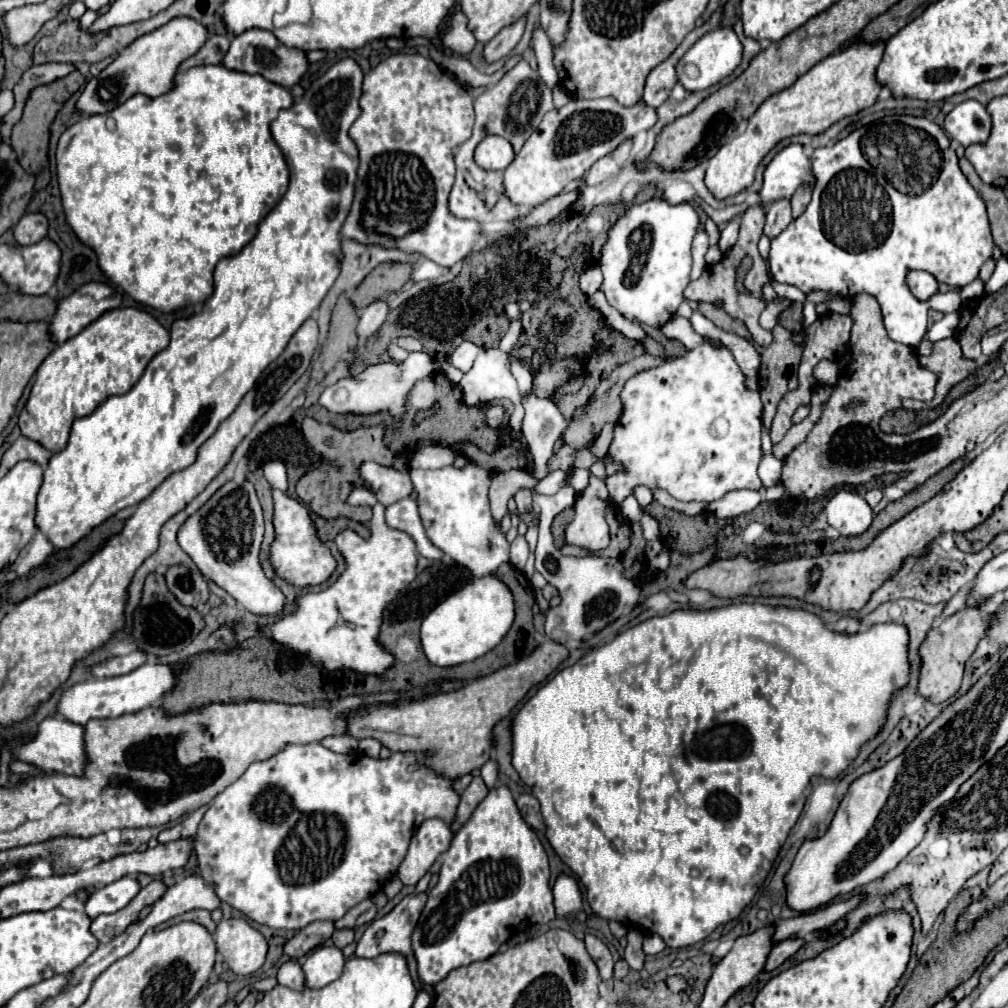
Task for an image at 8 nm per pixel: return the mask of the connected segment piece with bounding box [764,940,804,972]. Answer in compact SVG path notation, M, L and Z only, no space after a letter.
M784 940L784 942L776 944L776 946L770 950L768 958L766 958L764 970L766 970L766 972L776 970L776 968L778 968L786 958L790 958L802 944L804 944L804 940Z

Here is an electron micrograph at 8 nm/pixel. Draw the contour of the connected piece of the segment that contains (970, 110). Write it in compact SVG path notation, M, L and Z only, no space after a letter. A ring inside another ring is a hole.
M966 100L946 116L944 130L952 140L958 140L962 146L984 144L992 130L992 118L988 116L986 106L978 100Z

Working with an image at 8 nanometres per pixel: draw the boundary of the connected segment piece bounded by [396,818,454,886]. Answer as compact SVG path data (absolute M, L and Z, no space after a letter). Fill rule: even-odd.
M434 818L426 820L414 834L408 854L402 860L396 876L404 886L416 886L416 882L430 870L434 860L450 846L454 832L450 824Z

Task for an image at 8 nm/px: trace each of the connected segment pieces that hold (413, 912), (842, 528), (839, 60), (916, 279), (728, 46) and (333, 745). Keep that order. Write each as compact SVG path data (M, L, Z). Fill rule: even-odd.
M426 892L408 894L406 898L402 898L402 900L394 906L394 910L392 910L390 914L386 914L386 916L380 918L380 920L374 920L374 922L366 928L364 936L360 938L360 942L358 942L358 946L356 946L356 956L358 956L358 958L376 958L376 956L380 956L380 954L384 954L384 952L402 954L407 960L410 975L416 984L418 992L422 991L423 988L419 982L417 962L414 958L410 942L414 926L416 926L418 918L420 918L420 914L422 914L422 910L424 910L426 900L428 900L428 894L426 894Z
M840 490L838 494L834 494L828 500L824 514L828 518L828 524L846 538L864 534L874 520L874 512L868 502L848 490Z
M850 44L848 48L818 62L790 88L770 96L748 120L746 130L732 142L724 144L718 154L710 158L704 178L710 194L716 200L726 200L752 186L756 168L760 166L764 156L784 138L796 134L822 134L838 120L854 116L864 108L870 108L880 92L880 84L874 80L874 72L882 60L882 52L884 44Z
M888 116L884 122L854 130L832 146L816 148L810 158L804 146L790 144L766 166L760 198L764 204L782 198L790 200L796 188L808 186L814 188L814 192L806 212L790 222L790 226L772 240L770 248L770 272L774 280L808 292L804 302L804 326L816 320L816 304L840 300L840 296L852 300L856 294L868 292L882 306L884 326L890 338L916 348L924 338L928 322L926 314L912 314L908 288L918 300L928 300L938 290L936 280L952 288L964 288L978 278L980 266L992 256L994 240L986 204L960 170L958 156L950 148L946 132L928 118ZM926 162L942 162L936 180L930 182L928 188ZM872 178L882 186L884 194L888 194L892 208L890 224L886 222L886 210L872 210L880 208L872 206L874 194L870 194L872 190L866 186Z
M716 28L712 32L706 32L700 40L694 42L694 46L690 46L690 50L678 60L676 64L676 76L678 82L694 92L694 90L704 90L716 82L720 82L722 78L726 78L742 60L742 44L738 40L738 36L734 34L734 30L728 28Z
M328 736L322 740L322 744L334 752L356 752L358 750L358 740L352 736Z

